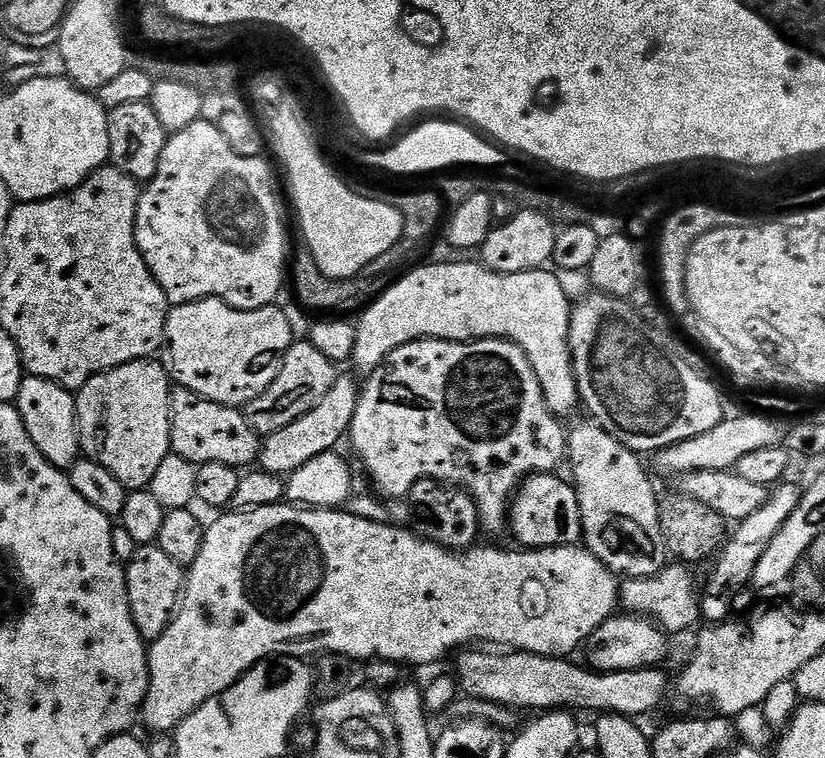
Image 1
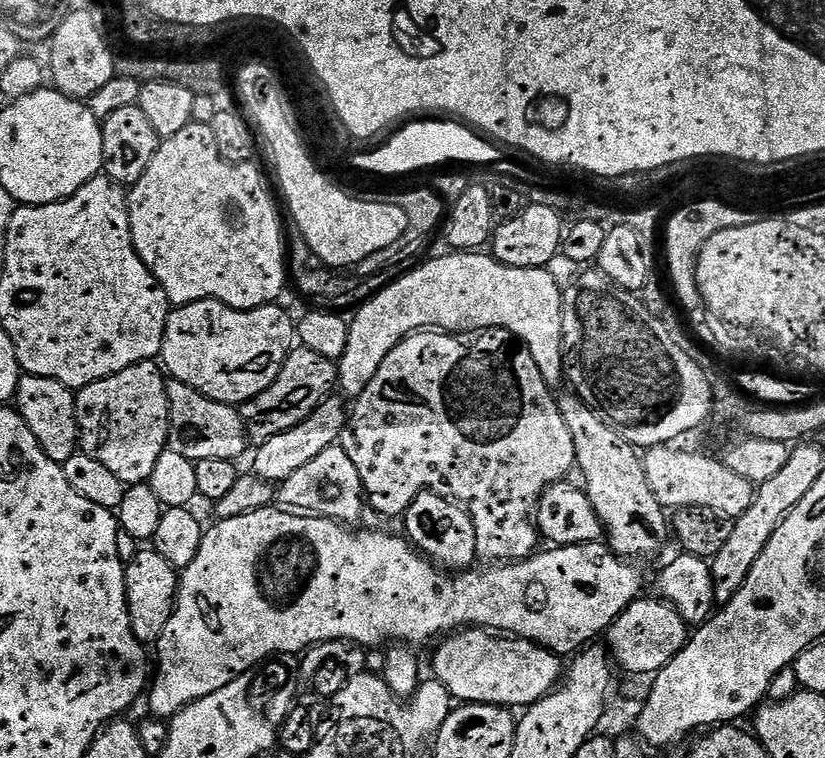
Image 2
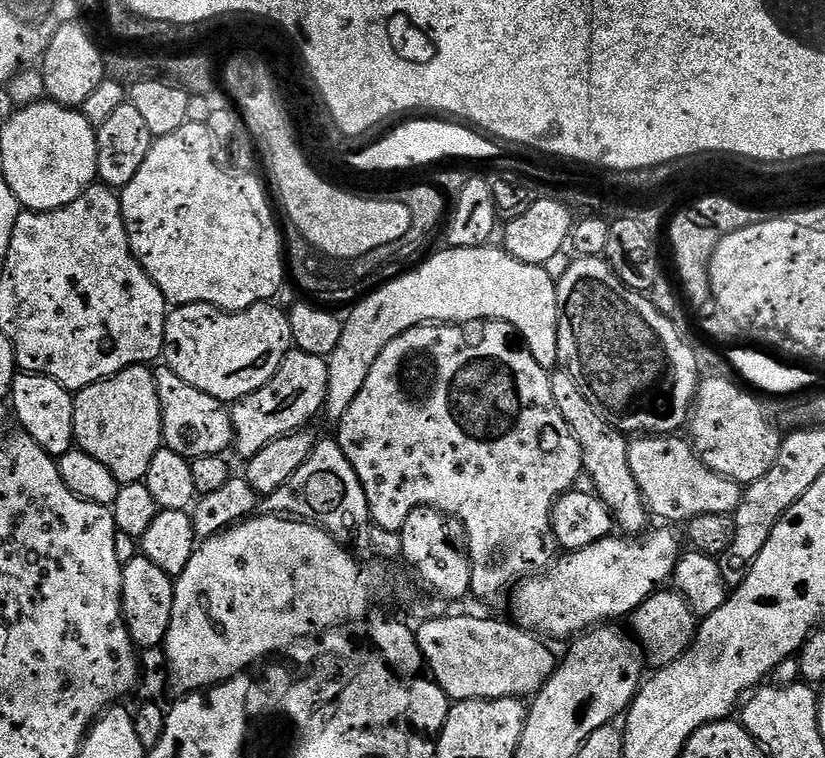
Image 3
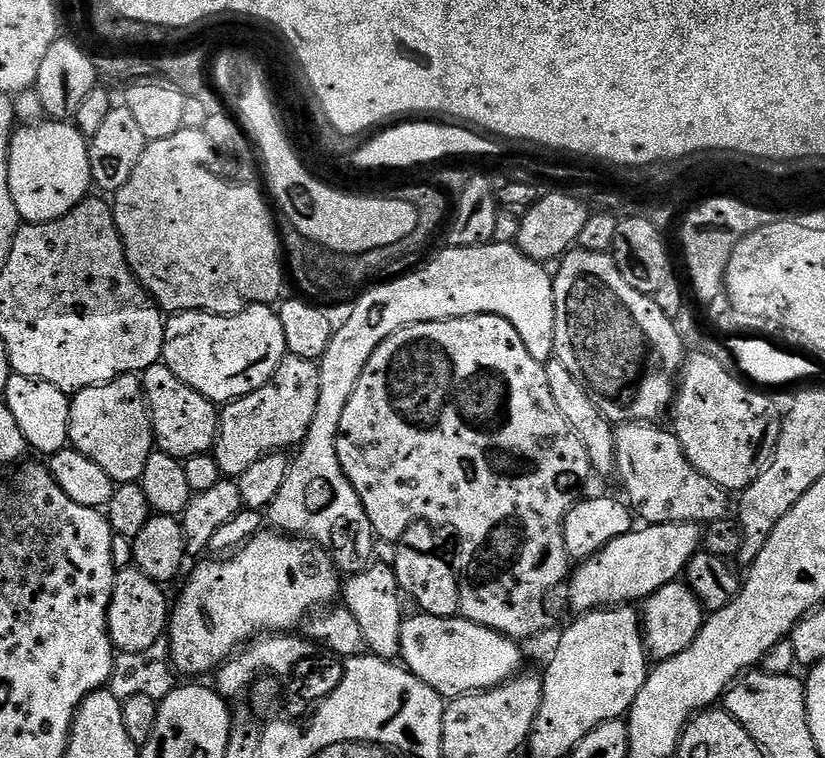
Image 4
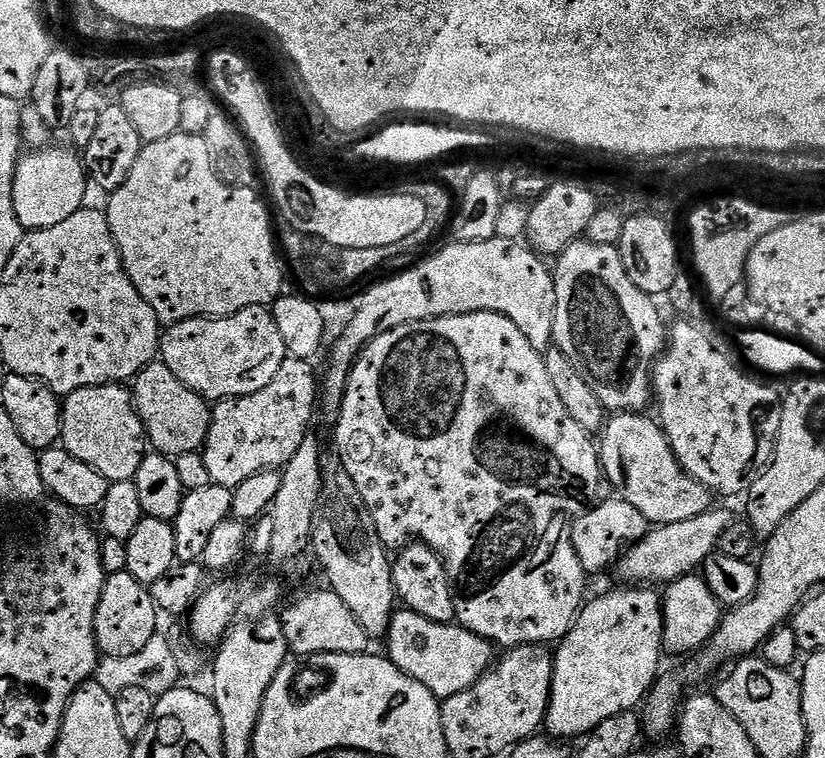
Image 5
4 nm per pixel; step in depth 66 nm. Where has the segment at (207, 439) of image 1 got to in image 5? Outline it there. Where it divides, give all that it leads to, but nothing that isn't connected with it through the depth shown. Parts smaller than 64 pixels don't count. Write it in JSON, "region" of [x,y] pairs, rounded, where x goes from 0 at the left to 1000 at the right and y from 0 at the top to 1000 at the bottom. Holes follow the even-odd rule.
{"region":[[[198,478],[178,480],[164,496],[158,516],[175,558],[181,587],[193,600],[212,604],[221,599],[242,596],[246,592],[257,555],[253,529],[227,512]]]}

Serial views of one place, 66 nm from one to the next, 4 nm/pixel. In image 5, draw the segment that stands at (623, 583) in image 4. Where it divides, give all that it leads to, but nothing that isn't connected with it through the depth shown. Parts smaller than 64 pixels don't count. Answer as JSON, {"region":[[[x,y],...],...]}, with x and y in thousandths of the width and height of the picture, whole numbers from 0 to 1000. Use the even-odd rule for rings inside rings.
{"region":[[[868,668],[856,678],[846,678],[846,683],[792,695],[771,718],[762,718],[750,735],[752,760],[756,764],[753,766],[766,773],[808,773],[816,765],[840,759],[852,751],[858,732],[872,724],[875,699],[888,685],[888,677],[876,675]]]}

